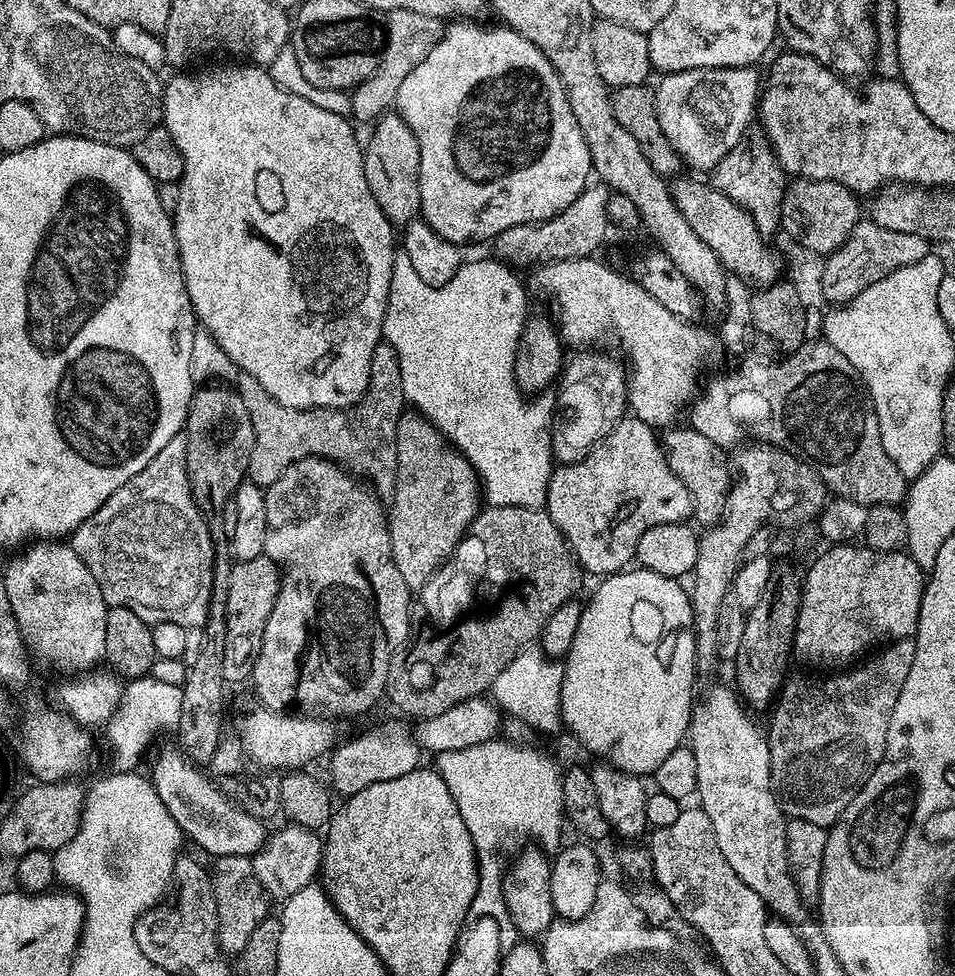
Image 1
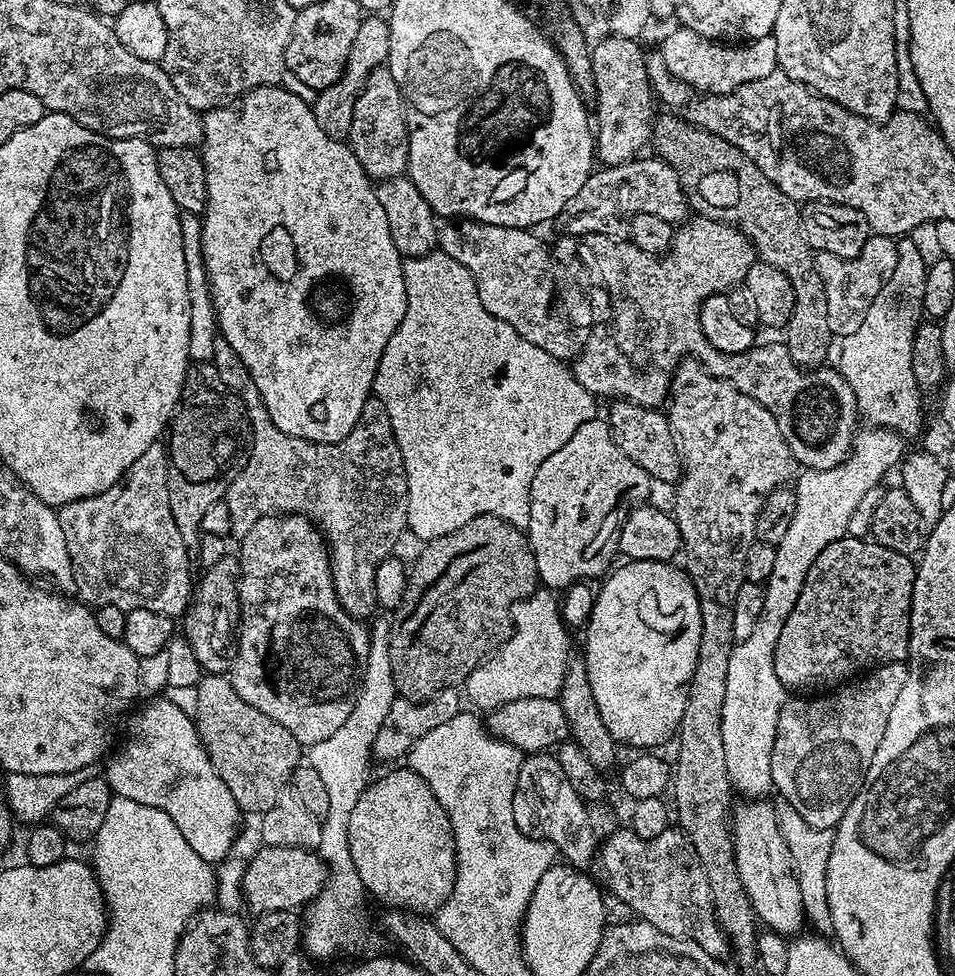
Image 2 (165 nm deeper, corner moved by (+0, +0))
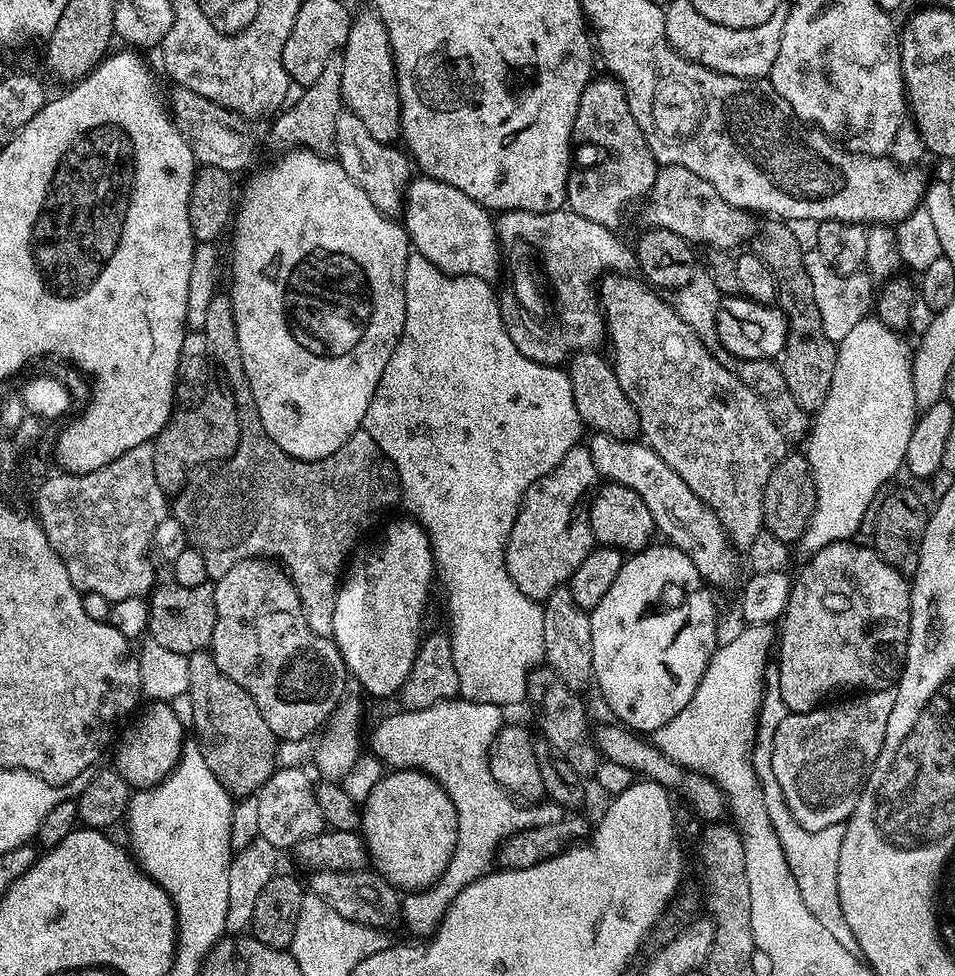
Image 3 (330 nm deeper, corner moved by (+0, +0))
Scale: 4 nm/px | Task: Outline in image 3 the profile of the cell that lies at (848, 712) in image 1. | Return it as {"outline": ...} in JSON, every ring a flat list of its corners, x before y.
{"outline":[[883,688,841,700,841,704,829,703,812,712,789,712,772,739,774,778,782,786,790,814,806,830,817,832,826,830,826,826,844,824,858,806,860,792,884,745,896,690]]}

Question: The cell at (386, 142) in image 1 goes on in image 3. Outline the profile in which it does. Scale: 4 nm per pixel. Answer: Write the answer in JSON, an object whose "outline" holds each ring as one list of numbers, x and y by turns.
{"outline":[[375,11,364,12,353,19,348,31,348,41,342,49,342,104,353,112,370,130,378,142,391,144,401,139,400,135,400,95,396,85,396,63,392,61,392,47,386,26]]}

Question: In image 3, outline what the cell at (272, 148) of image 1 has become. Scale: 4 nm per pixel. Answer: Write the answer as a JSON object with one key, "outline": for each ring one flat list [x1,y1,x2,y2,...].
{"outline":[[292,150,287,155,285,160,278,161,269,172,260,173,253,180,252,185,245,190,244,202,241,206,239,203,234,218,236,234,232,240,232,289,230,289,230,295,234,310,234,326,238,326,238,346,242,349,242,366,246,366,246,382,250,382,250,394,254,394,254,406,258,406,258,418,262,418,262,426,266,426,266,434,270,434,270,438,278,446,282,446,282,450,286,450,286,454,290,454,294,458,324,460,330,454,334,454,334,450,342,447,354,433,361,431,364,415,370,406,370,398,374,398,374,390,378,386,378,378,382,378,382,370,386,370,386,366,390,362,390,354,394,354,394,346,398,346,398,338,402,334,406,322,404,283,406,282,406,262,410,255,410,241,403,223,396,221,395,224,392,221,395,219,391,215,378,211,374,202,370,202,370,198,366,198,366,190,362,190,362,186,358,186,358,182,354,182,354,178,350,178,350,174,346,174,346,170,342,170,339,160,328,156,317,156,316,153,307,150]]}

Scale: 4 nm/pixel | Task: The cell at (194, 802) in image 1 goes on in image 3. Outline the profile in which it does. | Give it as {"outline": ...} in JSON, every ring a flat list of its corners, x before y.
{"outline":[[151,701,128,722,130,723,119,733,114,744,113,767,122,774,126,782,139,790,152,788,164,780,176,766,183,752,184,728,181,720,174,712,174,706,168,702]]}

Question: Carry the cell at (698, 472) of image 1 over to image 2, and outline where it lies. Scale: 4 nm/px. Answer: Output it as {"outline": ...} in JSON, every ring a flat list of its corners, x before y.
{"outline":[[613,399,608,408,606,423,612,431,614,442,638,466,646,470,646,474,656,482,661,480,669,486,679,481,682,471,680,463,680,451,676,449,676,439,668,425,667,415,655,408,647,408,641,404,635,404,629,400]]}

